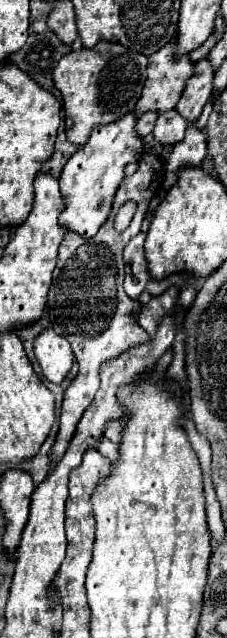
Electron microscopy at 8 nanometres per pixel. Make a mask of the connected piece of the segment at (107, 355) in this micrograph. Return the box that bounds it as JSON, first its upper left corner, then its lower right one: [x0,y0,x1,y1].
[48,154,164,466]

